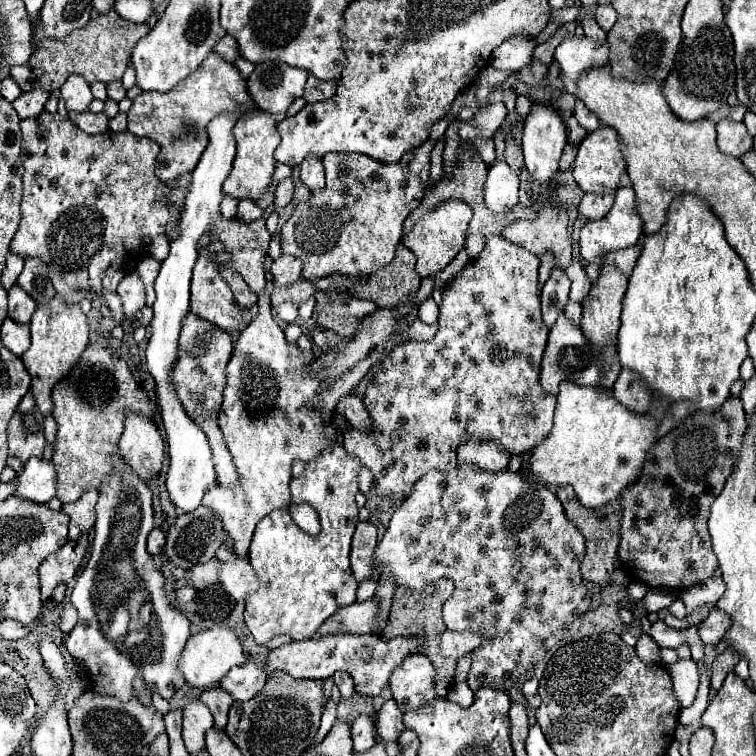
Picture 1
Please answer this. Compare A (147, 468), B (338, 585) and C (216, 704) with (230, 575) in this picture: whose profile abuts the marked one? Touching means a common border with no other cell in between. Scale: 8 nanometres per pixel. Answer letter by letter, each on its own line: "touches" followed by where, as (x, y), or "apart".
A: apart
B: touches (258, 580)
C: apart

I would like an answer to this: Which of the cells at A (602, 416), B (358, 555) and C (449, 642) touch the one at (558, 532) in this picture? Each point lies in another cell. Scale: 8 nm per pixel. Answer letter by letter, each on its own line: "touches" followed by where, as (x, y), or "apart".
A: touches (542, 483)
B: touches (372, 560)
C: touches (472, 631)

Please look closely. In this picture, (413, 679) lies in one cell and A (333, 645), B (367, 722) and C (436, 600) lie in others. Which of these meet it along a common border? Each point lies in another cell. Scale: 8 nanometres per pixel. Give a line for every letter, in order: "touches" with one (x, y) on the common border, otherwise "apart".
A: touches (399, 665)
B: apart
C: touches (435, 670)

